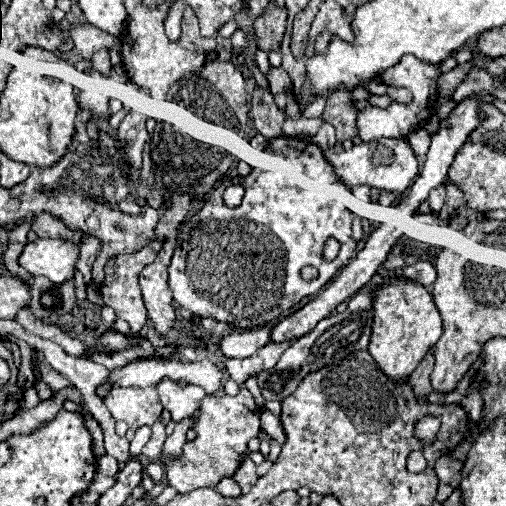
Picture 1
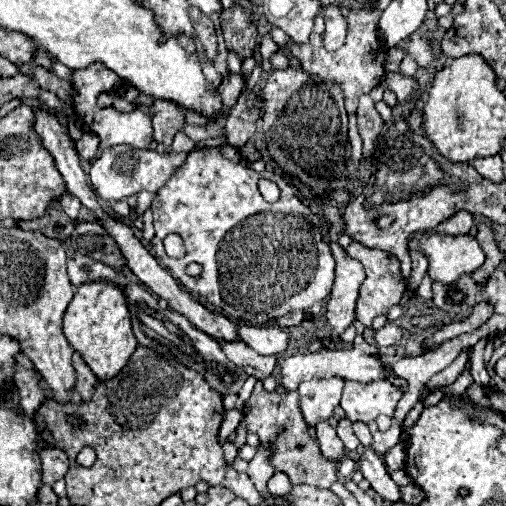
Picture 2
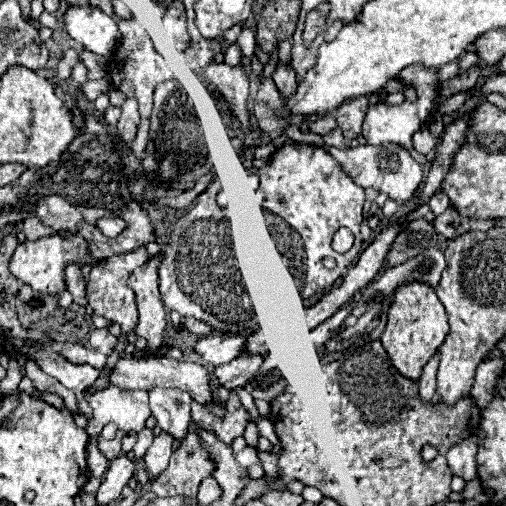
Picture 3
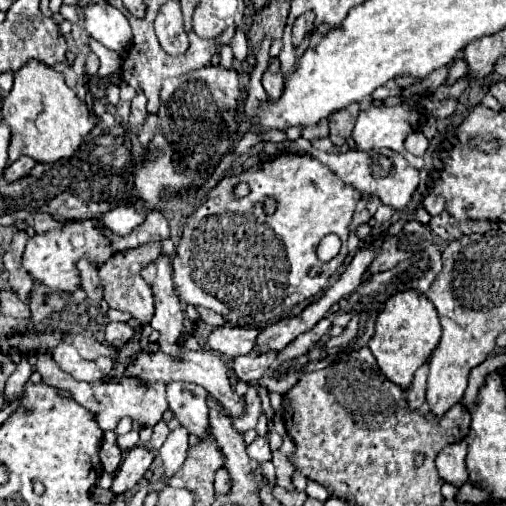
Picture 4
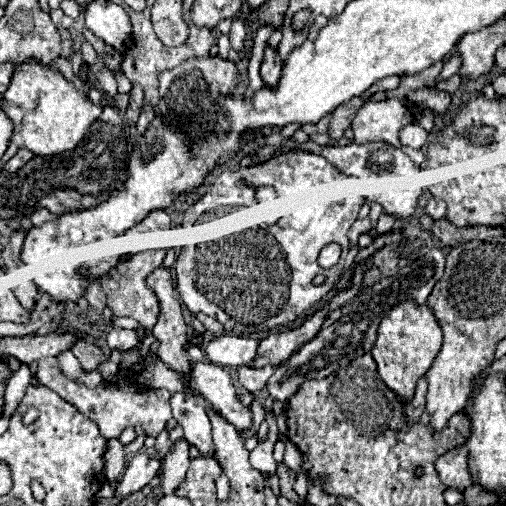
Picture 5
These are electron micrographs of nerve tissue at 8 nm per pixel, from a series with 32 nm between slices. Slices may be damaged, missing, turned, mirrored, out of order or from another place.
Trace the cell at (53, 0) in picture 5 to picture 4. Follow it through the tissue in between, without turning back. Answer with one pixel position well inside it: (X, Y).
(57, 2)

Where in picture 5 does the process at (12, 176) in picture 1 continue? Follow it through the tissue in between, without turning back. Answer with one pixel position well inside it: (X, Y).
(22, 158)

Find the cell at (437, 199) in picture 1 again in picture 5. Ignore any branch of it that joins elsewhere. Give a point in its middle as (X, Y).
(435, 209)

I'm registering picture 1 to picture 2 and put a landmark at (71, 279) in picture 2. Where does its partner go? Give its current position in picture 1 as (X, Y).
(432, 284)

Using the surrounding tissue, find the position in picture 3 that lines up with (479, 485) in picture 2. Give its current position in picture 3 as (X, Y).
(16, 490)

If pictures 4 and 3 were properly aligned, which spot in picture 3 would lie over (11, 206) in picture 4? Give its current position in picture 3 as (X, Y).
(1, 211)

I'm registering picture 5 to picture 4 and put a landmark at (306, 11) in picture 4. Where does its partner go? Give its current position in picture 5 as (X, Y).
(304, 5)

